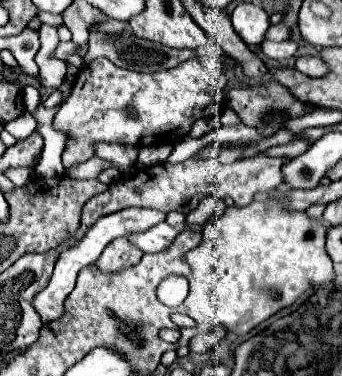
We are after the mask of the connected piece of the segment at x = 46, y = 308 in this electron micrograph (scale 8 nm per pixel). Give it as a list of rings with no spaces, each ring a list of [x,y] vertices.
[[[127,207],[123,211],[117,211],[117,213],[111,213],[107,217],[101,217],[93,227],[91,231],[83,237],[81,243],[77,243],[75,247],[63,251],[59,255],[59,261],[55,265],[55,271],[53,271],[53,277],[49,281],[49,285],[35,297],[35,309],[37,313],[41,315],[41,321],[43,323],[49,323],[49,321],[55,321],[59,319],[59,315],[63,315],[63,303],[67,299],[67,295],[73,291],[75,287],[75,279],[79,275],[79,271],[83,267],[89,267],[89,265],[95,265],[95,261],[99,259],[99,255],[103,253],[103,249],[115,239],[115,237],[125,237],[127,233],[137,233],[137,231],[145,231],[145,229],[151,229],[153,225],[161,223],[163,221],[163,213],[161,211],[155,211],[155,209],[137,209],[137,207]]]

